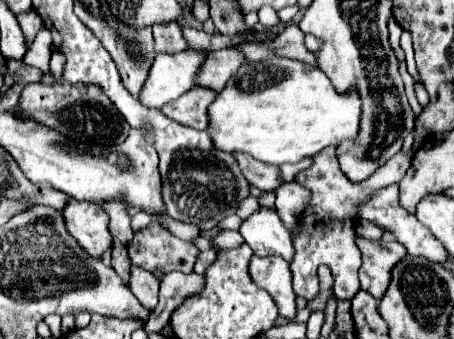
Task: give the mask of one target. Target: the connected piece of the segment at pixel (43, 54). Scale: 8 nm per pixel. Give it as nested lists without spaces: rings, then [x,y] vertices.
[[[43,26],[23,59],[25,64],[42,70],[42,84],[58,84],[60,82],[60,80],[56,80],[52,76],[52,72],[49,69],[49,60],[52,54],[51,46],[51,32]]]

